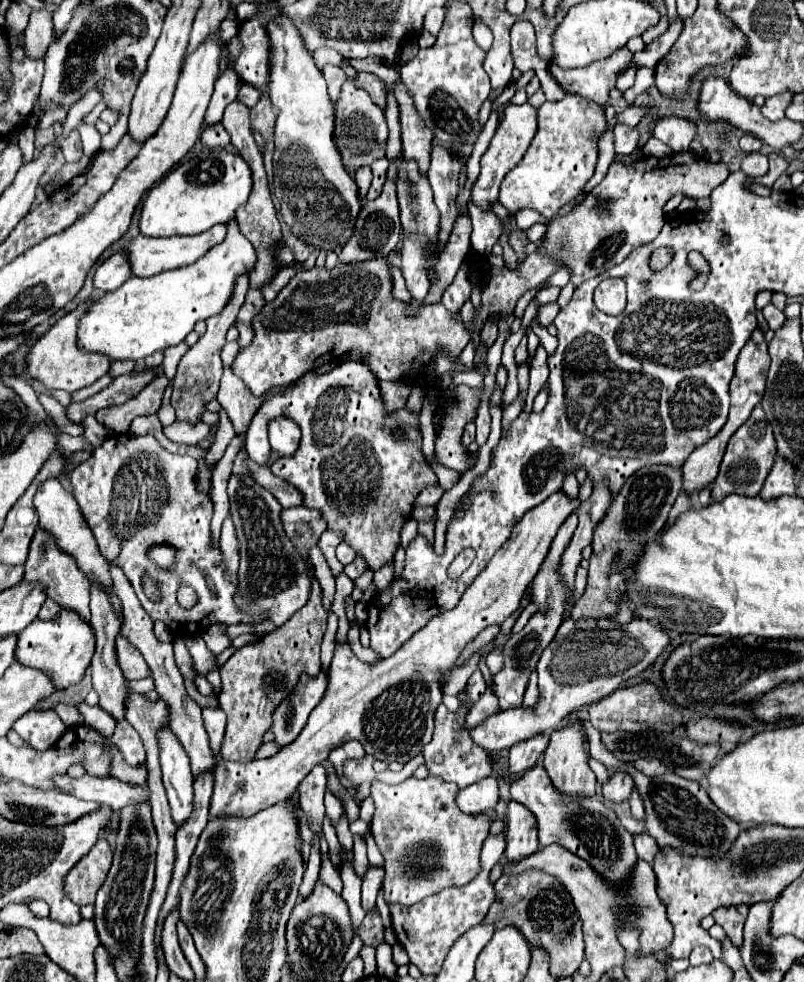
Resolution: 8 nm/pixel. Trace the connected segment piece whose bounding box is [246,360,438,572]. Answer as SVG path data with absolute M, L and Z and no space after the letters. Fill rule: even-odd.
M350 360L350 364L340 364L324 376L308 374L300 380L296 390L278 394L264 402L247 430L246 450L254 462L260 466L270 466L274 476L292 484L300 492L302 504L318 510L324 516L328 530L340 532L342 542L354 548L354 552L362 556L374 572L385 563L392 562L401 543L400 531L406 522L406 512L410 512L414 498L426 486L438 486L438 478L422 452L420 412L410 412L406 406L398 412L386 412L378 378L362 362L354 360ZM278 416L290 418L300 426L302 444L294 456L282 458L270 466L268 462L272 448L268 442L268 420Z

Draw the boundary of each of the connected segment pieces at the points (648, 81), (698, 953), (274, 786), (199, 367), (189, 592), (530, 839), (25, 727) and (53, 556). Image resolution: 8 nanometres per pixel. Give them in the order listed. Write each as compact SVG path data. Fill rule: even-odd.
M640 68L640 70L636 72L636 82L634 82L634 86L624 92L624 98L626 98L628 102L632 102L638 94L646 92L652 84L654 84L654 70L652 70L652 68Z
M696 946L694 950L692 950L692 954L690 954L690 964L692 966L698 966L698 964L708 964L708 962L712 962L714 958L712 958L712 952L708 950L708 948L702 948L702 946Z
M556 492L546 500L546 504L528 510L514 526L508 542L464 592L458 606L434 616L390 658L370 666L358 660L348 644L336 646L324 700L312 710L300 736L276 756L246 764L224 760L220 746L226 730L226 716L222 710L204 708L204 728L214 754L214 796L210 802L210 814L252 816L280 800L286 800L296 792L308 772L328 758L330 750L350 738L360 740L366 754L378 760L408 762L418 756L432 740L434 714L444 696L444 678L454 672L458 656L482 630L488 626L502 626L502 622L518 610L520 598L546 560L558 528L578 508L578 504L578 500L568 500L564 492Z
M244 276L244 280L240 280L240 284L236 284L236 296L234 296L232 304L228 304L228 308L224 308L224 312L220 312L220 316L212 316L212 320L206 320L206 324L208 324L206 334L182 356L176 376L172 380L172 406L176 410L176 422L190 422L190 424L202 422L206 404L216 398L216 392L220 386L220 376L222 376L220 350L226 342L224 340L226 330L234 324L236 314L244 302L246 290L248 290L248 276Z
M184 582L180 584L177 596L179 604L183 608L192 608L192 606L197 602L195 591L191 586L188 586L188 584L184 584Z
M510 800L506 814L506 850L504 856L508 860L520 860L528 852L536 852L538 848L538 828L534 814L516 800Z
M30 710L14 722L14 730L20 734L20 738L40 750L52 746L64 728L66 724L54 710Z
M36 528L24 568L26 568L24 580L44 580L44 584L48 584L50 598L54 598L64 608L72 608L72 610L80 612L80 616L84 616L84 620L90 618L90 612L88 612L90 584L88 584L84 572L80 572L80 568L76 566L76 560L72 560L70 554L62 552L62 548L56 544L56 538L50 536L50 532L46 532L44 528Z

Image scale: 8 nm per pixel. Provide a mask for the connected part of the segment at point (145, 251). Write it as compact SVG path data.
M218 224L212 226L208 232L196 234L196 236L170 236L170 238L150 238L150 236L138 236L134 238L128 246L126 252L130 254L130 264L132 264L132 272L134 276L154 276L160 274L164 270L174 270L174 268L182 268L188 264L194 264L200 256L204 256L212 246L220 244L228 234L228 224Z

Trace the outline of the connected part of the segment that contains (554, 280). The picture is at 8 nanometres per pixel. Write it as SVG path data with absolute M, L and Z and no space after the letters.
M560 268L560 270L556 270L548 280L546 280L546 286L566 286L568 284L568 280L570 280L570 270L568 268Z

